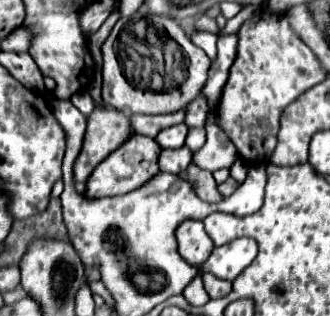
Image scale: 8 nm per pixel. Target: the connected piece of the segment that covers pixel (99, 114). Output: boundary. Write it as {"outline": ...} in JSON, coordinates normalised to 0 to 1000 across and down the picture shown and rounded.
{"outline":[[[291,335],[291,348],[267,367],[261,437],[224,513],[224,576],[255,582],[279,538],[364,456],[376,456],[394,418],[400,399],[382,367],[370,367],[345,342]]]}

